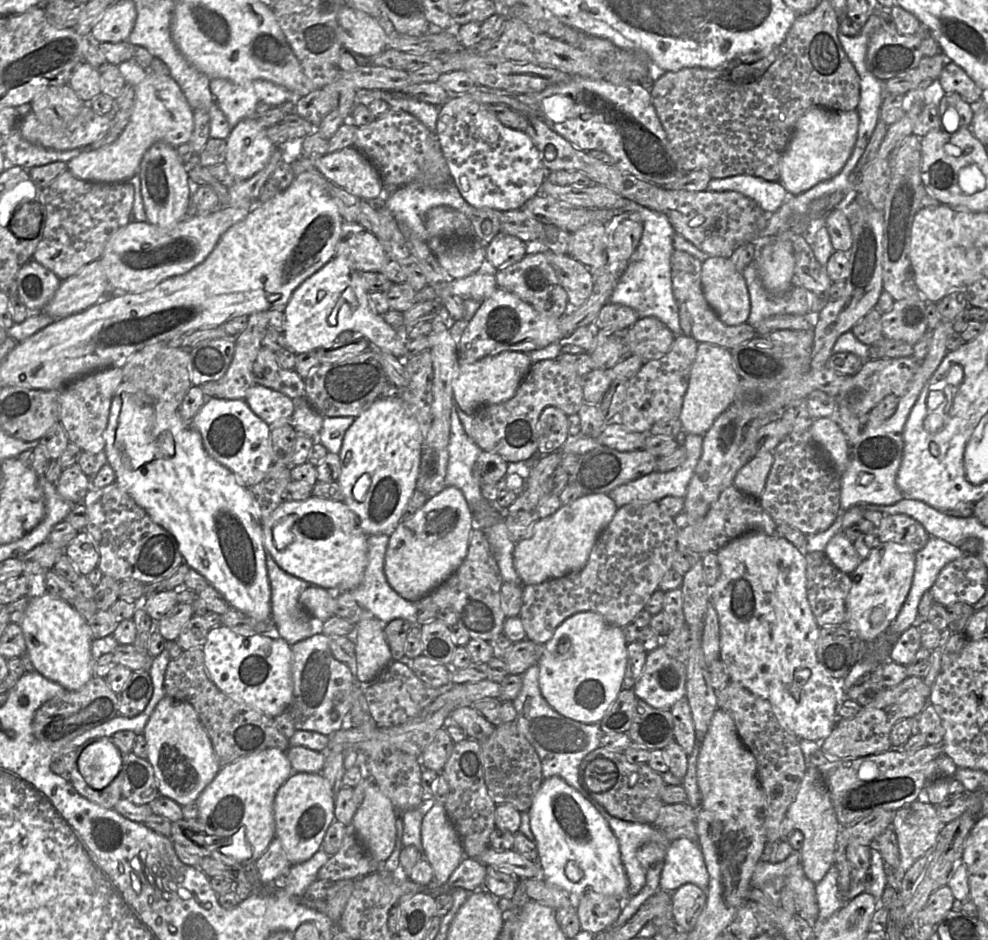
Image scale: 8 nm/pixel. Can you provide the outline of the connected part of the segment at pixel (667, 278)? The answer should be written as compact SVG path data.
M626 202L619 210L613 211L614 214L636 213L643 223L643 233L639 245L614 289L609 302L632 308L639 318L656 317L673 332L675 337L684 336L680 327L679 307L672 290L671 256L675 250L673 238L676 232L669 219L660 212L634 202Z

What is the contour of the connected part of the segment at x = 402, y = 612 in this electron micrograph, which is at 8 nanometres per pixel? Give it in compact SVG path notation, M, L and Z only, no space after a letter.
M374 534L367 536L367 564L364 569L363 577L360 584L353 590L348 592L353 600L355 600L362 608L369 610L376 618L384 623L389 623L393 619L405 619L412 625L417 623L417 607L415 602L411 602L402 598L396 591L392 589L386 580L384 574L384 561L389 535Z

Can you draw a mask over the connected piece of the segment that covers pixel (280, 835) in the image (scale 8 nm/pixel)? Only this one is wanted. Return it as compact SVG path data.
M292 772L278 789L273 803L275 837L291 865L309 860L321 848L325 833L335 819L334 800L321 773Z

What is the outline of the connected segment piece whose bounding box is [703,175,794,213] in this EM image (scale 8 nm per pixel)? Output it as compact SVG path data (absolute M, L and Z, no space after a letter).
M737 175L723 179L712 179L703 191L735 191L753 199L768 213L777 211L791 195L780 182L766 181L753 175Z

